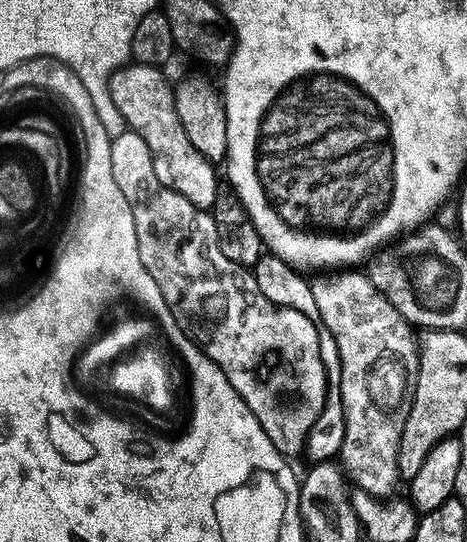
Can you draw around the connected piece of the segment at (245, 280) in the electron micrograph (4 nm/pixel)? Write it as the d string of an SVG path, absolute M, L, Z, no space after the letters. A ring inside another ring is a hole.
M125 128L114 133L112 139L111 169L115 184L131 204L131 216L135 216L139 260L155 276L163 300L167 300L186 334L223 368L223 376L243 396L263 432L271 436L271 444L280 454L301 454L329 392L318 323L290 306L277 306L267 300L255 284L252 269L223 256L212 213L195 208L191 200L159 184L143 136Z

